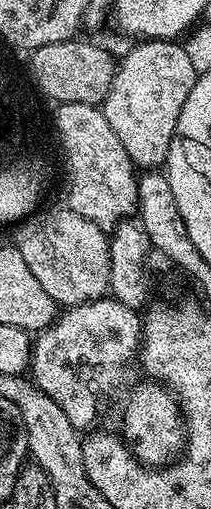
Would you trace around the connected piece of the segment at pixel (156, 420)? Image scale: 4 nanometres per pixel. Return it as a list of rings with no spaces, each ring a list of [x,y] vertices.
[[[104,295],[95,301],[73,305],[60,312],[55,322],[34,338],[29,371],[38,388],[61,405],[69,421],[78,429],[93,424],[101,411],[101,404],[109,404],[112,397],[115,400],[115,413],[119,416],[118,432],[130,445],[131,454],[143,465],[162,467],[179,460],[185,448],[185,422],[175,394],[166,385],[144,379],[137,372],[137,354],[142,336],[143,322],[140,314],[125,307],[125,303],[116,301],[114,297]]]

